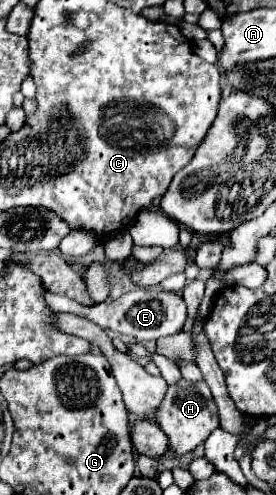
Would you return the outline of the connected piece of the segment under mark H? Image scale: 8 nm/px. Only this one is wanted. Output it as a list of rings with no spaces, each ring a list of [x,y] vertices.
[[[182,379],[174,387],[168,387],[168,393],[160,405],[156,423],[166,431],[168,441],[170,441],[170,449],[174,453],[184,455],[184,453],[194,451],[220,425],[218,423],[218,407],[216,407],[216,401],[210,393],[210,387],[204,381],[190,383],[186,379]]]

